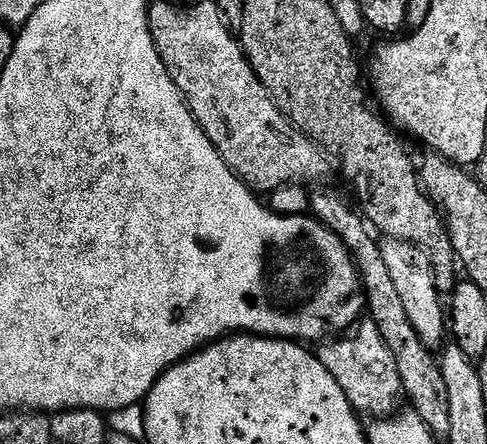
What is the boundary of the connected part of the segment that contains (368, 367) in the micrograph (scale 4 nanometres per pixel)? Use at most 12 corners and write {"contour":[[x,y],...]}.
{"contour":[[362,319],[322,343],[327,374],[358,414],[402,403],[395,358]]}

